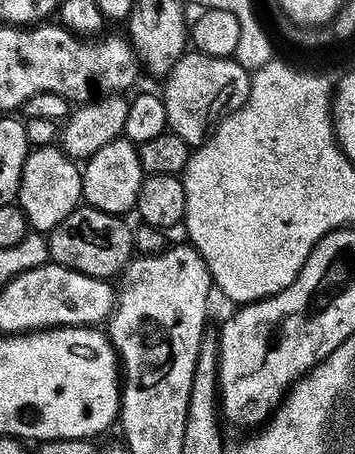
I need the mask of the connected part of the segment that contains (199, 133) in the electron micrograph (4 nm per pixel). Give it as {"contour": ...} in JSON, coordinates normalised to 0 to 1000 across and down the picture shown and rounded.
{"contour":[[[532,115],[490,145],[470,183],[476,196],[459,203],[459,211],[479,289],[535,322],[563,322],[589,311],[600,282],[597,269],[583,267],[583,249],[611,233],[600,247],[600,269],[614,273],[637,256],[687,238],[704,216],[710,165],[685,154],[665,130],[594,128],[589,121]]]}

